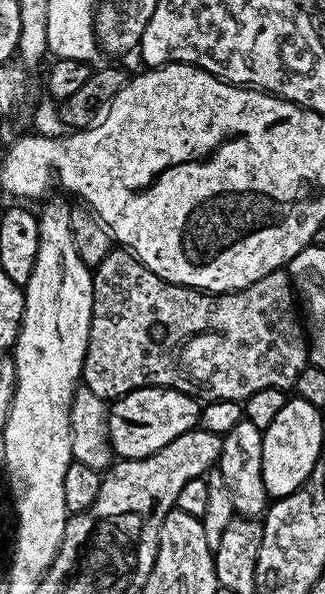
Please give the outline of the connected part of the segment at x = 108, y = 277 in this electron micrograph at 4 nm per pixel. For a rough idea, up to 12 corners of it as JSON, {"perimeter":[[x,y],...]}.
{"perimeter":[[131,252],[92,274],[82,384],[201,402],[295,389],[292,278],[167,284]]}

